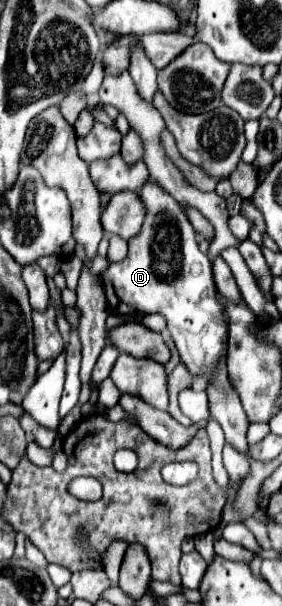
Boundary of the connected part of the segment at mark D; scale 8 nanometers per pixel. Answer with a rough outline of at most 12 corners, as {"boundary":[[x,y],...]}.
{"boundary":[[151,181],[129,255],[97,275],[111,313],[161,313],[211,383],[229,325],[181,205]]}

